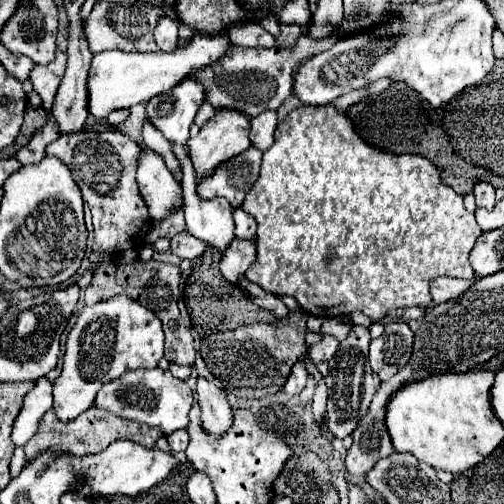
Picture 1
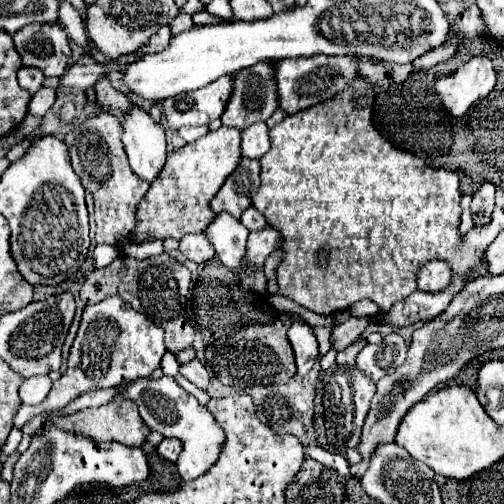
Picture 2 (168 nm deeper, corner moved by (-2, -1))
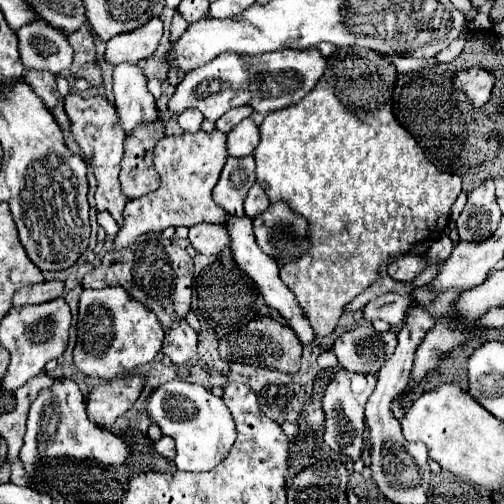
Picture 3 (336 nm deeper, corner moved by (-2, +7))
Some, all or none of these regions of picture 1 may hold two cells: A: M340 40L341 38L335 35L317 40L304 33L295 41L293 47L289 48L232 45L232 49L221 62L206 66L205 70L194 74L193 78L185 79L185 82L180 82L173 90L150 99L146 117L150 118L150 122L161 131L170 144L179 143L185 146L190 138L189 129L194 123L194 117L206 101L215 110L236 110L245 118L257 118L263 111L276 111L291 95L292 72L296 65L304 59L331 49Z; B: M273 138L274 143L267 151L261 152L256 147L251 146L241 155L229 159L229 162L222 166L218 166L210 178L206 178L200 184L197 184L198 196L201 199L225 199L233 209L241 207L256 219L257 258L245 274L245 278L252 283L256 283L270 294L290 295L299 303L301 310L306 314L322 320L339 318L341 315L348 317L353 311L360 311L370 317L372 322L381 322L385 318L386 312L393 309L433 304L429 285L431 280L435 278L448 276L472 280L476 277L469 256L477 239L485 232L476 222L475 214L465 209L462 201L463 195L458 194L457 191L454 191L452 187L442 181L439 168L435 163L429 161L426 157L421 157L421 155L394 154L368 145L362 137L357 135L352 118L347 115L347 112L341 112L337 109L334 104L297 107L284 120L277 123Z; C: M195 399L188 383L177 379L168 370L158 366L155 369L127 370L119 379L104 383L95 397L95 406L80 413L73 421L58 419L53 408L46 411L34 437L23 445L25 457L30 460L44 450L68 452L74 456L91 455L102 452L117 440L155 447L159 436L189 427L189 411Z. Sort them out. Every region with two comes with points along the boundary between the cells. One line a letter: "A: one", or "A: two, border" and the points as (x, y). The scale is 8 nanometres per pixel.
A: two, border (192, 78), (204, 85), (207, 92), (207, 100)
B: two, border (263, 152), (257, 178), (243, 198), (241, 206)
C: two, border (95, 406), (100, 406), (114, 414), (155, 426), (163, 434)

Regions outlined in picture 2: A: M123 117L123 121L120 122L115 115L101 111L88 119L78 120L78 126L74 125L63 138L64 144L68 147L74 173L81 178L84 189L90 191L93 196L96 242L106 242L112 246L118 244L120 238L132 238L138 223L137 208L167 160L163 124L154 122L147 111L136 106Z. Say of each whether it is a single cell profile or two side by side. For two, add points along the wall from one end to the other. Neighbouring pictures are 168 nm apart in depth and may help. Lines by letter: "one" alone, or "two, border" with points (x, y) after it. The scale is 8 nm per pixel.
A: two, border (121, 122), (121, 142), (130, 169), (149, 185)

